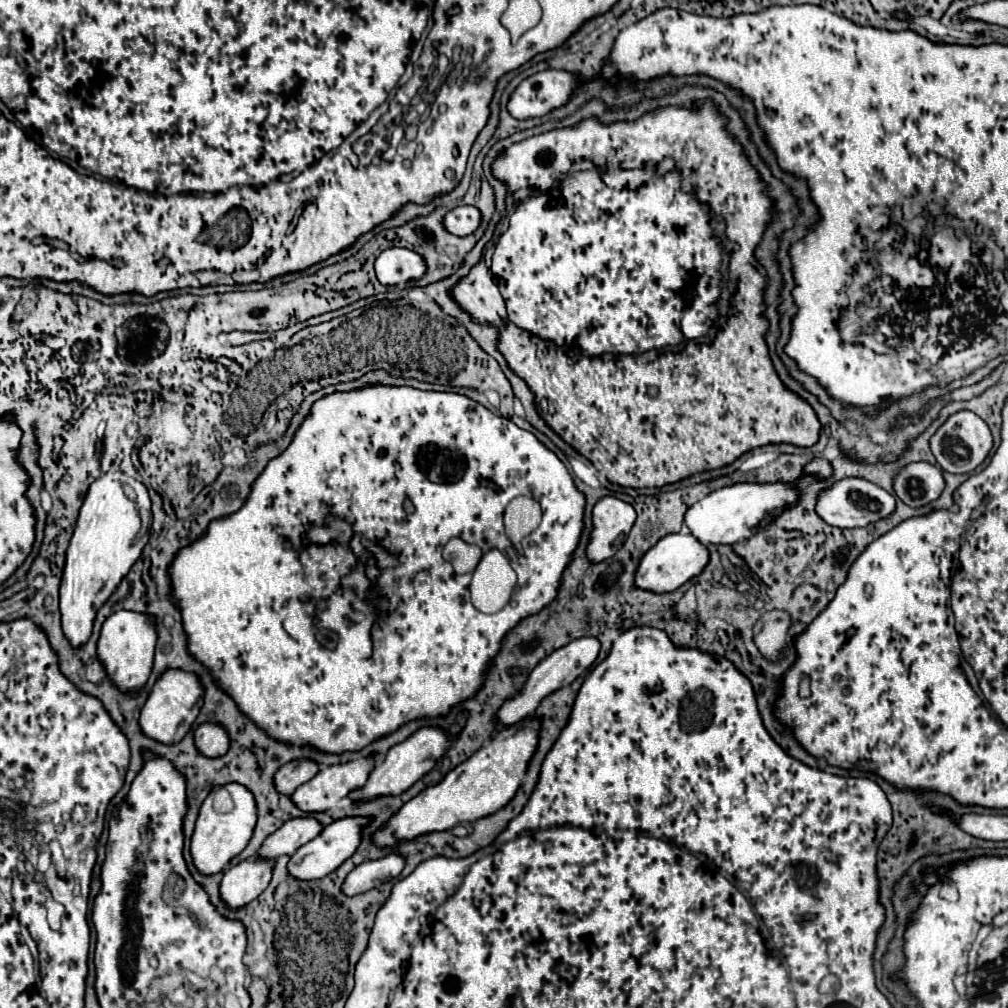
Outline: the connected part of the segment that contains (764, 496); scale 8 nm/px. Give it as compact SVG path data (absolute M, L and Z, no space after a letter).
M735 483L723 489L717 489L691 505L685 513L685 525L691 535L703 545L711 543L737 543L751 537L757 527L763 527L767 521L777 517L785 507L793 507L797 501L797 491L791 485L783 483Z

